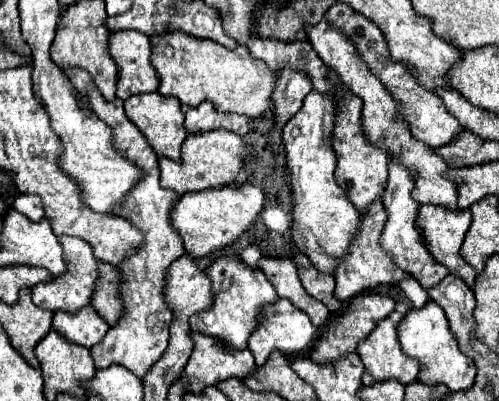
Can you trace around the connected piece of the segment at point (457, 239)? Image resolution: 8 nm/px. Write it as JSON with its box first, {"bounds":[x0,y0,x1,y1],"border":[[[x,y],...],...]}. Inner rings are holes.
{"bounds":[416,204,476,288],"border":[[[420,204],[418,206],[418,216],[416,216],[416,226],[420,226],[420,236],[426,246],[426,250],[440,262],[444,264],[450,274],[462,278],[470,288],[476,278],[476,270],[460,256],[460,246],[466,236],[466,228],[470,226],[470,210],[450,210],[444,206],[434,206],[434,204]]]}

